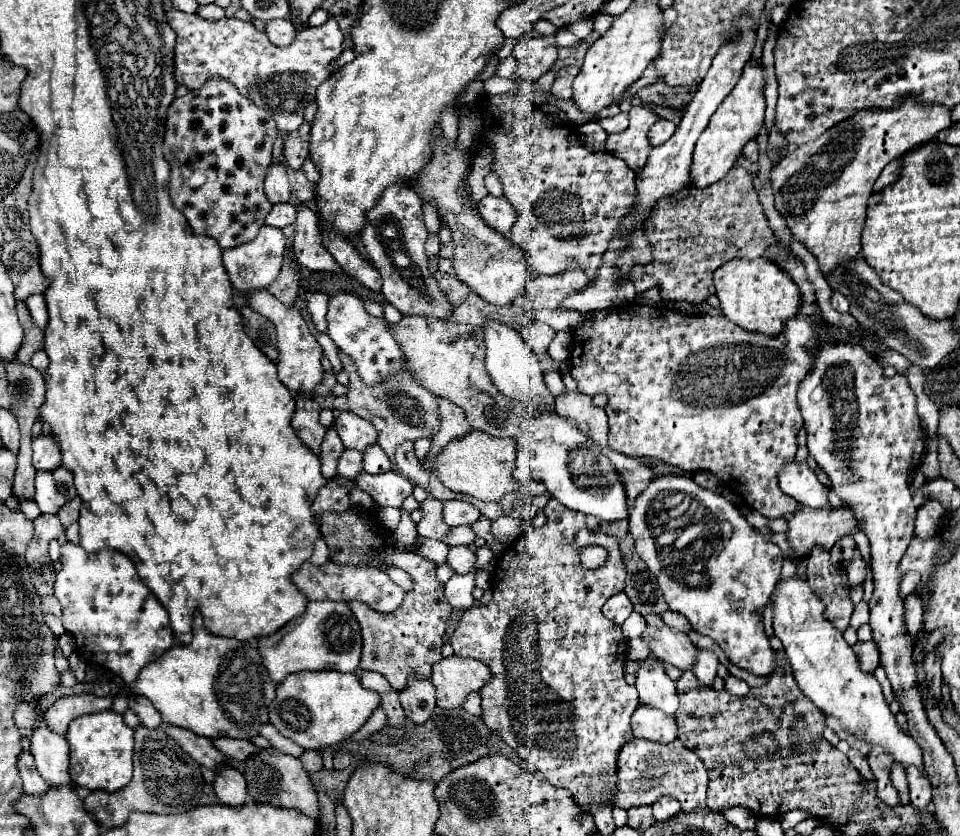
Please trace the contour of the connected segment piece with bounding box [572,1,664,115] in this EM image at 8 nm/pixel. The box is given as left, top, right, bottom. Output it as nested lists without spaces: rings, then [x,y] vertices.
[[[632,1],[630,7],[614,17],[608,33],[600,35],[588,49],[584,65],[574,79],[574,103],[592,115],[614,105],[622,93],[642,75],[642,71],[658,57],[662,43],[664,15],[658,1]]]

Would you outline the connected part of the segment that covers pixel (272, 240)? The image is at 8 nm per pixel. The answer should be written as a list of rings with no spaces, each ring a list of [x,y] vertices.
[[[262,225],[256,239],[248,241],[248,243],[244,243],[240,247],[222,251],[224,267],[226,267],[226,273],[228,273],[230,281],[232,281],[232,285],[242,293],[252,291],[252,289],[266,289],[276,279],[276,275],[280,273],[286,245],[288,245],[288,239],[284,237],[282,229]]]

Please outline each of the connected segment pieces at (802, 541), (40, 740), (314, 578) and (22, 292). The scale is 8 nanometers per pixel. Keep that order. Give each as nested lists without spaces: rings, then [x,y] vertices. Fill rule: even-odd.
[[[840,503],[840,507],[826,505],[822,509],[804,507],[788,521],[788,541],[798,557],[802,557],[802,553],[806,557],[814,545],[830,551],[840,537],[856,529],[860,529],[860,523],[846,503]]]
[[[16,691],[16,697],[24,703],[34,705],[34,713],[38,719],[38,725],[30,737],[30,743],[32,743],[30,753],[34,757],[36,769],[48,781],[50,787],[72,785],[68,777],[68,741],[66,741],[66,735],[58,735],[48,729],[44,711],[40,709],[40,703],[38,703],[42,695],[36,695],[30,691]]]
[[[310,561],[304,563],[300,567],[298,573],[294,573],[294,583],[298,585],[298,589],[306,595],[308,601],[320,601],[320,599],[334,599],[334,601],[362,601],[366,605],[370,605],[374,611],[380,613],[390,613],[394,611],[402,599],[404,599],[404,589],[398,587],[384,571],[376,569],[376,567],[368,567],[368,565],[360,565],[360,567],[344,567],[344,565],[336,565],[332,561],[328,561],[322,567],[314,567]]]
[[[10,241],[2,245],[2,263],[14,283],[14,297],[24,301],[28,295],[44,293],[48,289],[48,279],[40,269],[40,251],[36,243]]]

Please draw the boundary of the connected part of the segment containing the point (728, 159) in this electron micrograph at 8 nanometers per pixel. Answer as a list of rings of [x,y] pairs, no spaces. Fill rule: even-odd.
[[[750,61],[744,67],[744,73],[732,93],[724,99],[724,103],[718,107],[718,111],[712,115],[708,127],[704,133],[698,137],[694,155],[692,155],[692,165],[690,165],[690,181],[694,187],[704,189],[716,181],[720,181],[734,165],[736,157],[742,151],[742,147],[754,139],[762,127],[764,121],[764,69],[758,63]]]

